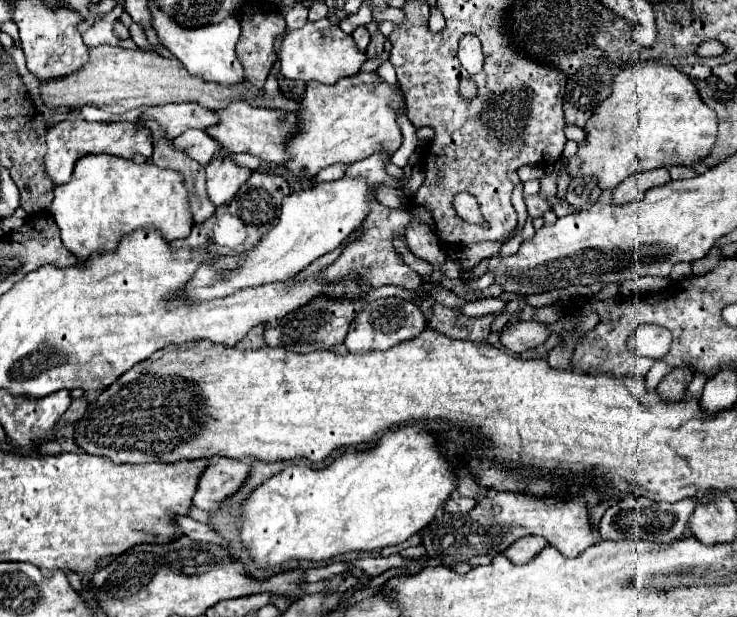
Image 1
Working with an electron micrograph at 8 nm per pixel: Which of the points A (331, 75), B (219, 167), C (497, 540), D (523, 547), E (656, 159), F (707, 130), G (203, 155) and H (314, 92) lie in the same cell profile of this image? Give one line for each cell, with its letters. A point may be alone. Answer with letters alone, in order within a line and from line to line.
A
B
C
D
E F
G
H

